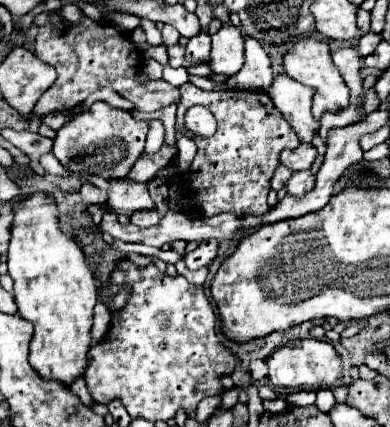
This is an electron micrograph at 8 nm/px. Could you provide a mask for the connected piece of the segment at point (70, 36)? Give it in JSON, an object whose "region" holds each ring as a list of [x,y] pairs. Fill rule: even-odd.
{"region":[[[89,18],[85,22],[69,28],[67,32],[59,32],[49,26],[41,26],[35,38],[37,58],[47,62],[57,70],[57,80],[53,86],[41,96],[33,114],[49,114],[49,112],[67,112],[87,100],[87,96],[103,86],[113,88],[119,96],[131,100],[135,110],[155,112],[169,104],[179,104],[181,94],[179,88],[167,84],[165,80],[151,80],[147,84],[139,84],[139,64],[141,56],[129,38],[119,30],[107,30],[107,24],[97,24]]]}

